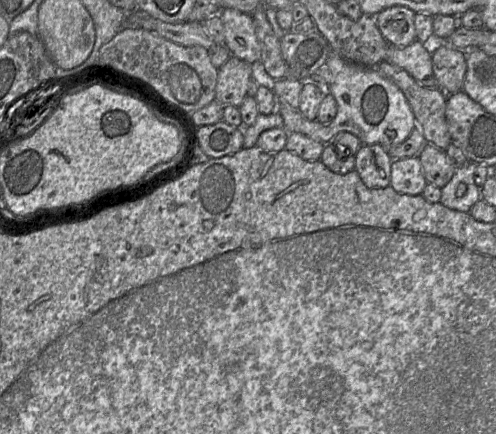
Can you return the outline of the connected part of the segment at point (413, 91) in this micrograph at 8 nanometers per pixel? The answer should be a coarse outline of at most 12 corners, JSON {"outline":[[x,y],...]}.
{"outline":[[388,61],[375,69],[404,93],[427,143],[452,143],[448,94]]}

